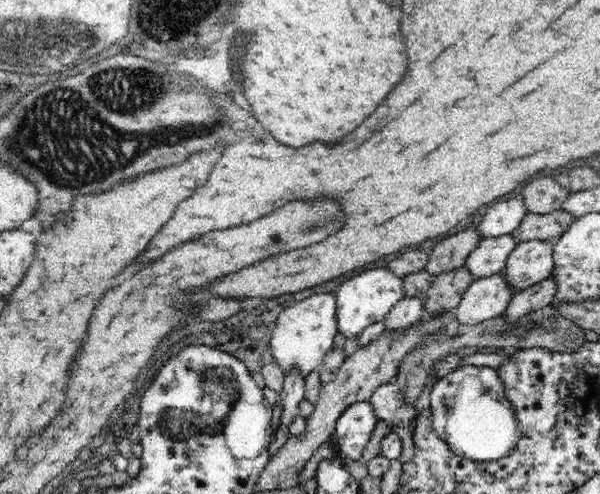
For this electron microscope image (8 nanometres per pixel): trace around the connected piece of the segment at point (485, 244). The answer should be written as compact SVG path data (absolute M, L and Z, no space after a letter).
M512 233L485 237L484 240L481 240L478 248L470 253L465 265L474 275L474 279L504 271L508 257L517 244Z

